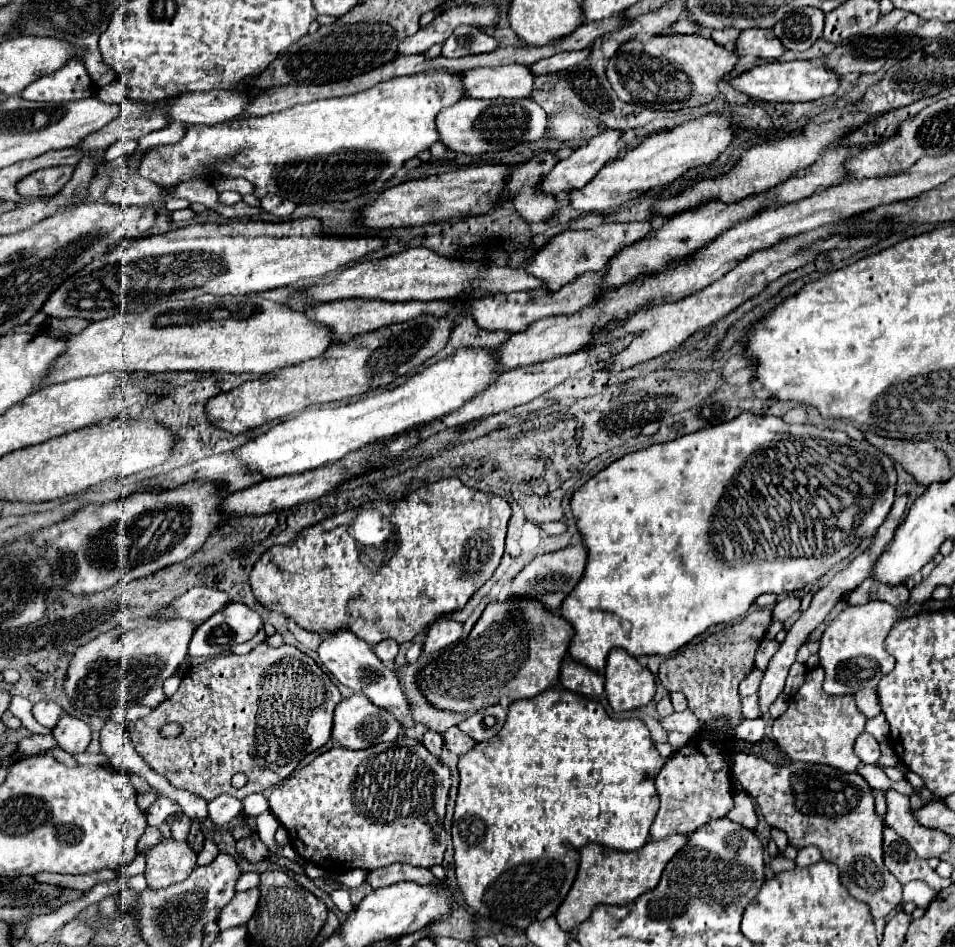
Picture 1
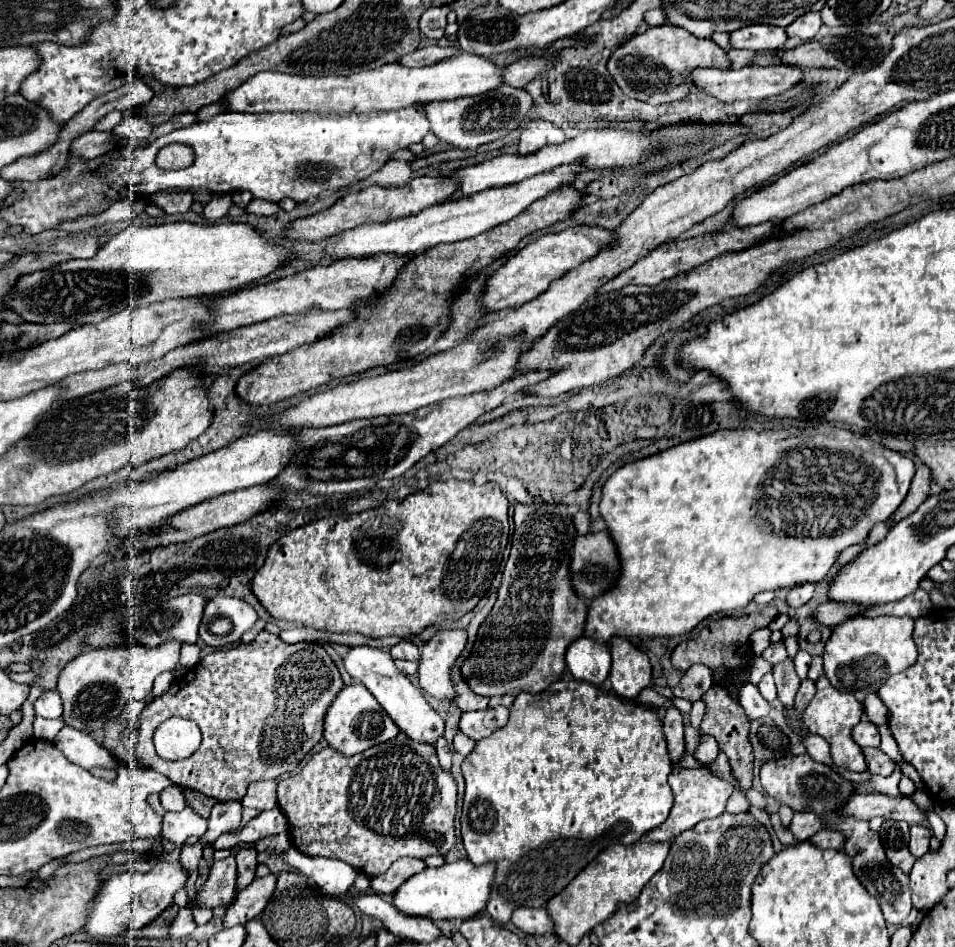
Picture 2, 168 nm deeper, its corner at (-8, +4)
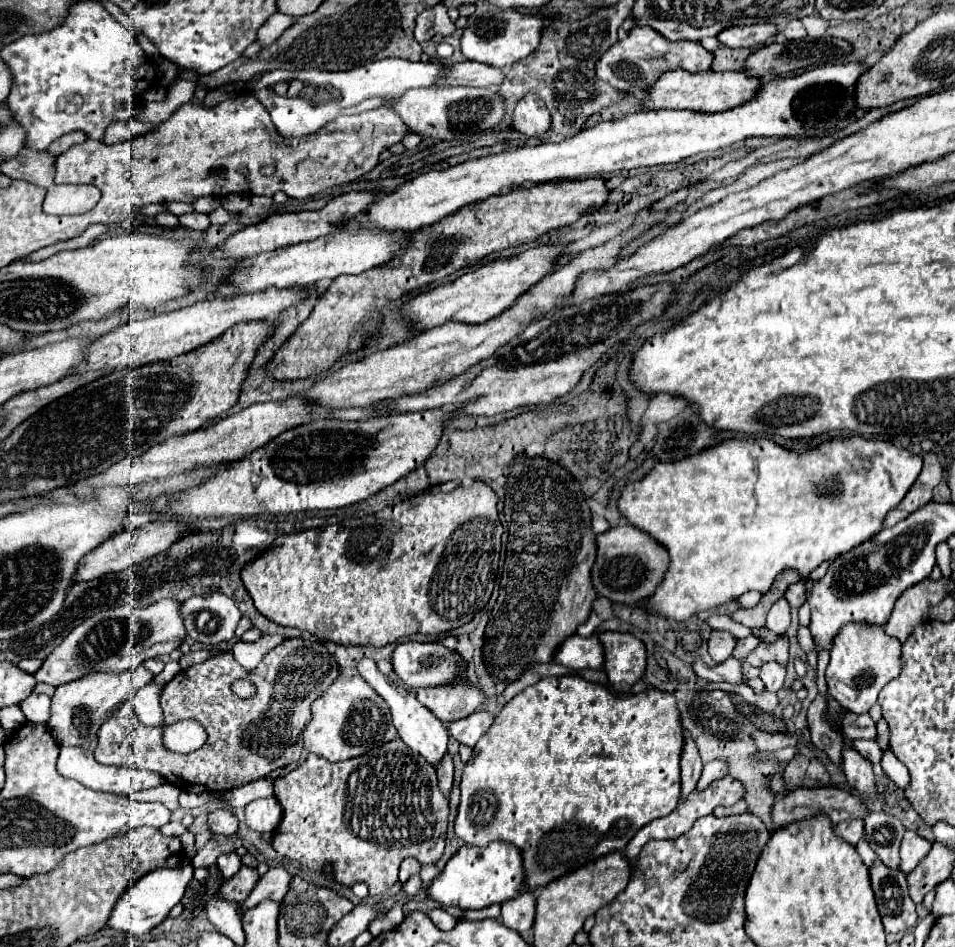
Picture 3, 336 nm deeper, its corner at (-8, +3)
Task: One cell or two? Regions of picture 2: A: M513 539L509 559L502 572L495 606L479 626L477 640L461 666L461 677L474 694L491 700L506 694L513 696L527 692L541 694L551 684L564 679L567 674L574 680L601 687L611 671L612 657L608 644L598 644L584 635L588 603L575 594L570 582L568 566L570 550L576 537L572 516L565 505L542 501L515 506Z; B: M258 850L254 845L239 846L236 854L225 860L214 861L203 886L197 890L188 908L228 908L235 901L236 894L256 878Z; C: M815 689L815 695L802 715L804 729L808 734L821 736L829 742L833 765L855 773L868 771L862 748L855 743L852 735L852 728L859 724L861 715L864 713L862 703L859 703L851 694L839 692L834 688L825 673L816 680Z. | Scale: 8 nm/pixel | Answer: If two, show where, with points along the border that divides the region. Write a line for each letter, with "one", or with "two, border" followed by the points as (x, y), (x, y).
A: two, border (583, 635), (578, 637), (566, 649), (564, 659), (567, 673)
B: two, border (234, 854), (236, 872), (238, 890)
C: one

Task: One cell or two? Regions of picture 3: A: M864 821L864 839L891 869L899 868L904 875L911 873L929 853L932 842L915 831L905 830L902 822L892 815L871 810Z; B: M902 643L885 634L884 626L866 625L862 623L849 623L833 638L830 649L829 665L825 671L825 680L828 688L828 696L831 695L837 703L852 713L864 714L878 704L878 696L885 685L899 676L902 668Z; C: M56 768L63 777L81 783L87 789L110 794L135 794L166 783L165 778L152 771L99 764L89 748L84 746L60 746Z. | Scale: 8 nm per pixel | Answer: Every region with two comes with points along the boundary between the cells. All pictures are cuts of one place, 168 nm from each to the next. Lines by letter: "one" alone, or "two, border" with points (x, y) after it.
A: two, border (906, 830), (900, 840), (899, 867)
B: one
C: one

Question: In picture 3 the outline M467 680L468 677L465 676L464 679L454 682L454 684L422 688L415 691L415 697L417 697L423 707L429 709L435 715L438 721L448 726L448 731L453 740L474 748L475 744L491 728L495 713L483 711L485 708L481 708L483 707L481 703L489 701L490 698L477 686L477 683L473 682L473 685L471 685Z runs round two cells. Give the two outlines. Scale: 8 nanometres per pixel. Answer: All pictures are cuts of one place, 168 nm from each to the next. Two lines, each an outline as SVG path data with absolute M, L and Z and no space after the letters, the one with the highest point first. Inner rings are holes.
M468 677L443 686L422 688L415 691L415 697L429 709L438 721L448 726L459 719L470 717L481 709L483 701L490 698L473 682L469 683Z
M478 709L470 717L464 717L449 724L448 731L453 740L474 748L475 744L489 731L495 719L495 713L487 713L487 711L483 711L484 709Z

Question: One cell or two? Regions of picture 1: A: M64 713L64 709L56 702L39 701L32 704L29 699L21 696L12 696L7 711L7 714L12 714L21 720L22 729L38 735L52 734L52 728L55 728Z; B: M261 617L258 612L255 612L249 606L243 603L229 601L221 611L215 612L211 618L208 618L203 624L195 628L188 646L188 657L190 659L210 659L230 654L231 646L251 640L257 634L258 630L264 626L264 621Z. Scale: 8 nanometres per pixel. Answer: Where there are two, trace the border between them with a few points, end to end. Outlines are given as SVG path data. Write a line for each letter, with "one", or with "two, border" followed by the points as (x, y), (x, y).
A: two, border (33, 704), (31, 706), (32, 716), (39, 723), (51, 729)
B: one

